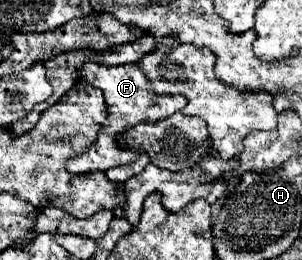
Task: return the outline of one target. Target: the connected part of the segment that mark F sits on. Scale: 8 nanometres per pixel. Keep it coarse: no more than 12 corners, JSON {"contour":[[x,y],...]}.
{"contour":[[89,61],[81,79],[103,91],[109,113],[181,111],[185,97],[157,95],[135,63]]}

